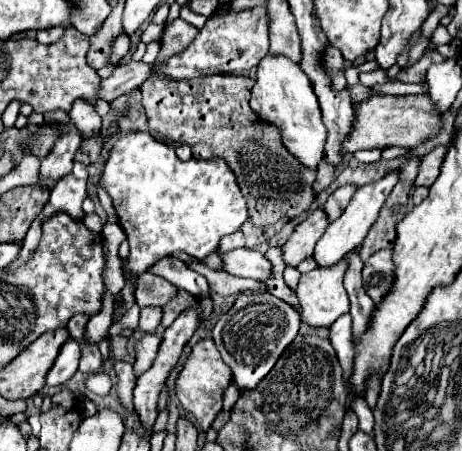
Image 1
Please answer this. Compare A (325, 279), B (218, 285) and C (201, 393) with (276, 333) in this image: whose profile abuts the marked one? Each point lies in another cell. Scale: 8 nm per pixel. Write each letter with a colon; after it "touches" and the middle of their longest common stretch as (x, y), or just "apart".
A: touches (300, 316)
B: touches (256, 290)
C: touches (222, 358)

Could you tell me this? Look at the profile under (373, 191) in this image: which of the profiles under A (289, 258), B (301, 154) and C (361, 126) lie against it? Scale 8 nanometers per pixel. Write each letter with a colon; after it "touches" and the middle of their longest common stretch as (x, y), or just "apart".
A: touches (319, 239)
B: apart
C: apart

